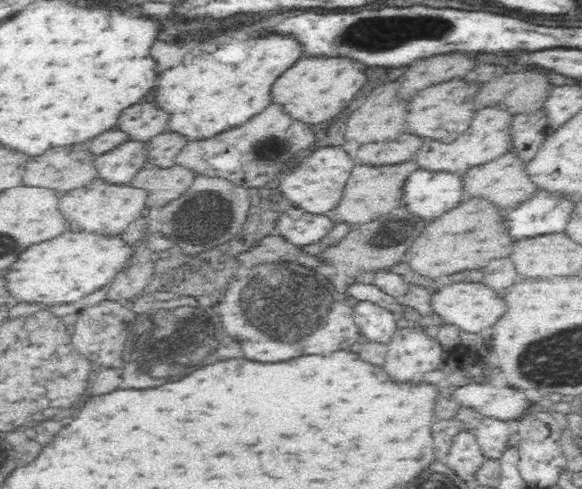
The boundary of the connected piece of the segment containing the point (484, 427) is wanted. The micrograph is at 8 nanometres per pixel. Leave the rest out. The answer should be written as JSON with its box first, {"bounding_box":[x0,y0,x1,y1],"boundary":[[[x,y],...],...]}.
{"bounding_box":[472,417,509,459],"boundary":[[[484,417],[481,422],[472,429],[485,457],[499,459],[502,453],[508,449],[509,421]]]}

